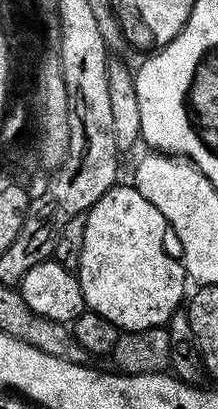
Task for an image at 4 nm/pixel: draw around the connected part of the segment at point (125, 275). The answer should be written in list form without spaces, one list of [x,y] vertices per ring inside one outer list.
[[[115,185],[102,194],[99,201],[87,211],[84,220],[86,230],[83,233],[82,257],[79,258],[76,276],[85,306],[106,317],[106,321],[114,321],[121,332],[164,327],[168,318],[175,311],[181,310],[185,302],[186,272],[183,262],[173,252],[172,256],[164,244],[164,238],[169,238],[170,228],[162,213],[158,213],[158,209],[154,209],[154,205],[150,205],[150,201],[138,193],[135,185]]]

